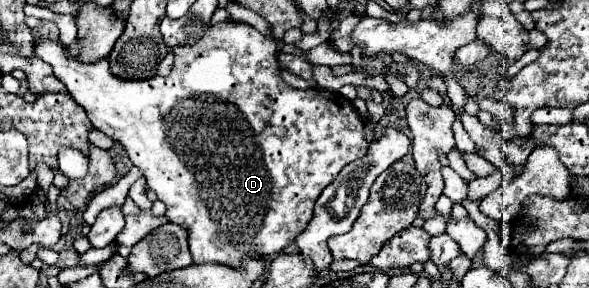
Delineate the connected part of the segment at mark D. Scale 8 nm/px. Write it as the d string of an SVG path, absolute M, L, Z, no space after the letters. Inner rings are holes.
M234 20L218 22L210 26L196 44L176 46L172 48L172 52L176 56L174 68L166 78L154 76L150 80L120 80L110 72L106 58L96 60L96 62L82 62L72 56L68 46L50 38L40 38L34 46L34 54L52 66L54 76L64 82L64 86L68 88L68 94L86 110L92 126L104 132L106 136L110 136L112 140L116 140L126 150L134 166L144 170L148 186L156 192L158 200L166 204L166 218L188 232L188 244L190 244L190 254L192 254L194 264L214 262L214 264L224 264L230 268L240 268L246 256L272 256L272 254L282 252L288 244L296 240L296 236L300 236L306 230L308 222L314 216L314 202L320 196L320 190L324 190L324 186L328 186L328 182L332 182L332 178L336 178L336 174L340 174L340 170L346 164L366 156L370 142L364 134L364 126L366 126L364 120L360 118L354 104L338 92L330 94L316 88L298 90L298 88L288 86L280 76L280 66L274 56L274 40L270 36L264 36L250 24L234 22Z

